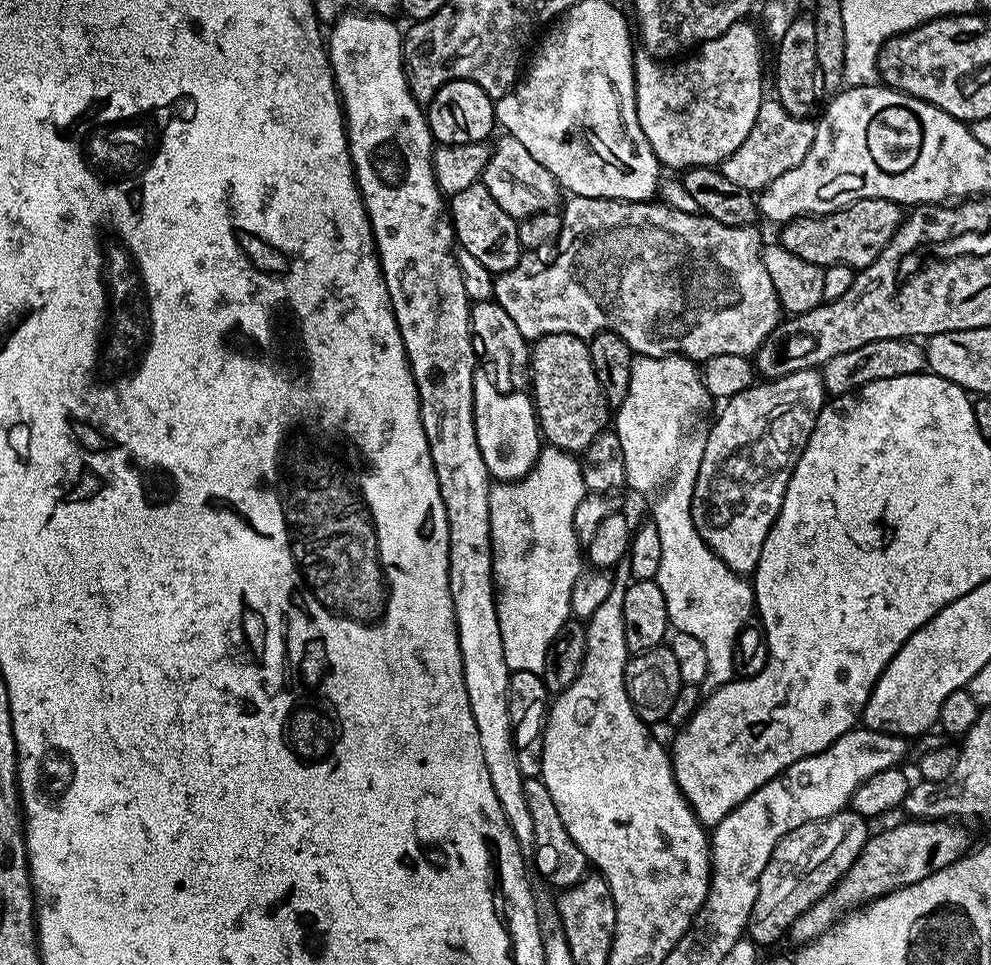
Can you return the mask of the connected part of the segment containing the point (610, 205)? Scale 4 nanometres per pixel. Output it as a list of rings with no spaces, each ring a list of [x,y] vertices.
[[[569,195],[562,204],[560,217],[560,233],[556,235],[552,257],[540,260],[541,253],[528,250],[509,272],[501,272],[495,277],[496,285],[492,295],[498,306],[510,314],[510,318],[518,326],[518,330],[530,342],[540,340],[546,333],[574,334],[585,342],[597,336],[599,332],[613,332],[630,346],[636,356],[687,356],[693,362],[703,362],[710,358],[718,358],[718,354],[738,354],[751,357],[765,338],[771,334],[782,319],[780,300],[774,290],[774,282],[770,282],[770,274],[766,274],[766,266],[760,253],[762,243],[756,228],[751,224],[726,226],[714,218],[705,216],[699,211],[683,212],[680,208],[671,208],[668,204],[656,204],[652,200],[607,200],[606,198],[586,198]]]

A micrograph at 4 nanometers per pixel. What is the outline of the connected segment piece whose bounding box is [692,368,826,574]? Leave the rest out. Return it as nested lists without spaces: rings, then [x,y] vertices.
[[[807,368],[777,380],[753,383],[752,387],[731,396],[721,407],[724,409],[720,417],[713,424],[711,421],[706,450],[702,454],[698,478],[694,482],[692,517],[706,546],[710,546],[713,554],[722,558],[730,570],[741,574],[755,573],[758,558],[762,554],[762,542],[766,542],[766,534],[770,534],[778,518],[794,466],[808,445],[818,414],[824,409],[825,403],[823,375]]]

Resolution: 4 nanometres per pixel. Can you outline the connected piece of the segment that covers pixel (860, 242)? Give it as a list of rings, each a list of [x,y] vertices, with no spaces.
[[[886,198],[856,200],[836,212],[825,216],[799,216],[779,229],[778,242],[802,262],[817,264],[825,269],[832,264],[845,264],[853,270],[870,266],[900,228],[901,205]]]

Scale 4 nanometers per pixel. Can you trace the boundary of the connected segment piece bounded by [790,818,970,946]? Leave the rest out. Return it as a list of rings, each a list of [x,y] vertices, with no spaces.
[[[915,818],[905,819],[905,824],[896,824],[885,832],[869,835],[861,853],[856,856],[855,862],[844,871],[843,876],[832,886],[831,892],[827,892],[814,906],[810,906],[804,913],[792,923],[790,937],[796,946],[803,946],[810,940],[816,940],[826,929],[832,927],[837,920],[845,917],[850,912],[864,907],[872,900],[890,894],[899,888],[910,886],[914,882],[922,882],[922,878],[930,878],[938,870],[950,866],[955,860],[961,860],[970,851],[968,845],[968,832],[963,823],[956,820],[917,820]]]

